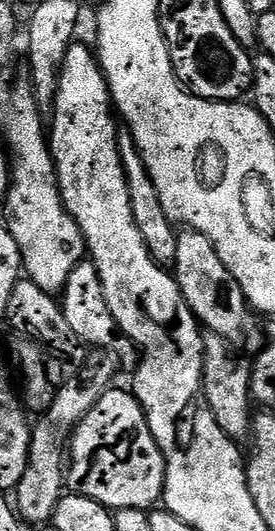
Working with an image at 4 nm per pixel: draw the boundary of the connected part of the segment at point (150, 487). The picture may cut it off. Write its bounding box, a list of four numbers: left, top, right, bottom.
[67,386,165,510]

